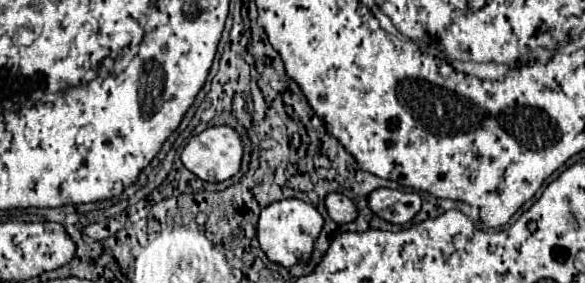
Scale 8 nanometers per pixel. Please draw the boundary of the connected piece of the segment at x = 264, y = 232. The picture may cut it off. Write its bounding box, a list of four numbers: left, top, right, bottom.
[256,199,324,267]

